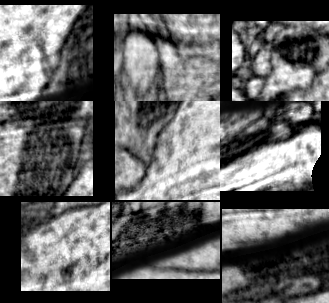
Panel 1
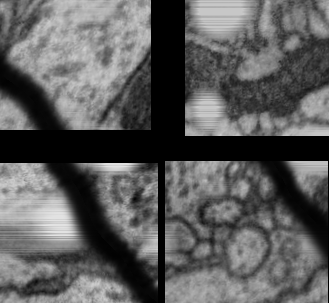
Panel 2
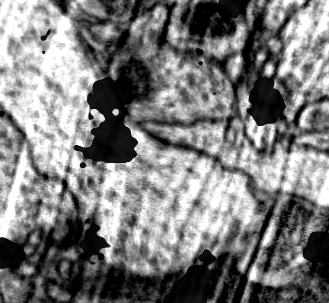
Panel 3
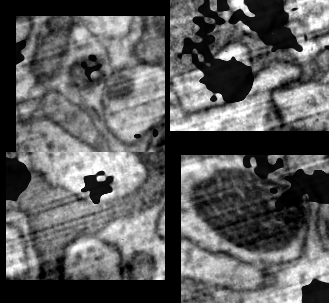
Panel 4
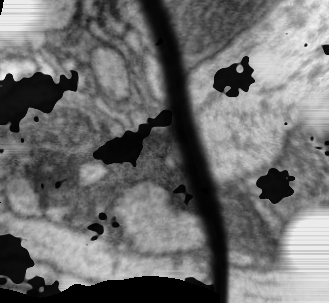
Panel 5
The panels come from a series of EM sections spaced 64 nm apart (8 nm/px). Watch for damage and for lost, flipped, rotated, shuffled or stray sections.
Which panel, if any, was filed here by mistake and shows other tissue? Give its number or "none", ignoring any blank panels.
4

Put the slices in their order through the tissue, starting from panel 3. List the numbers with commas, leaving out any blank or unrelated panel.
3, 2, 1, 5

